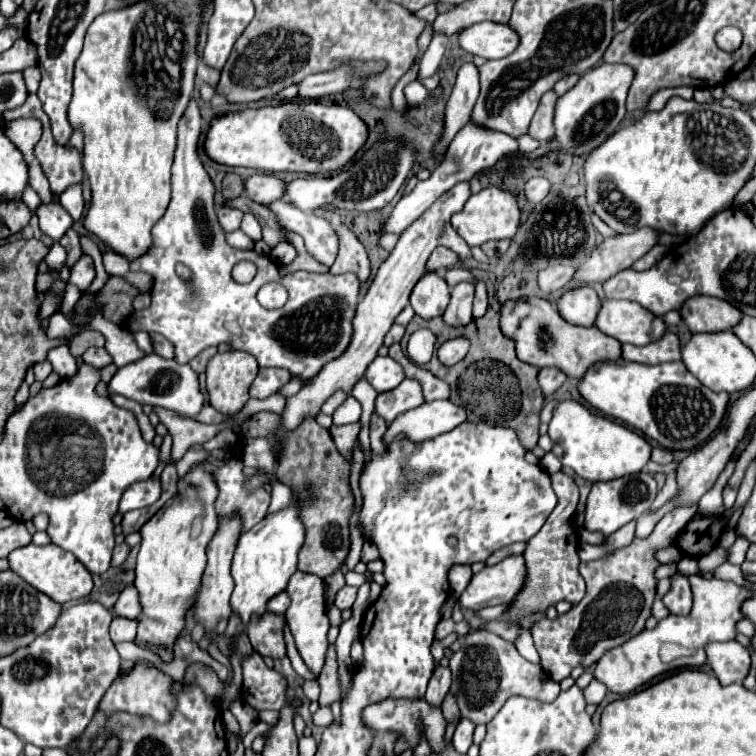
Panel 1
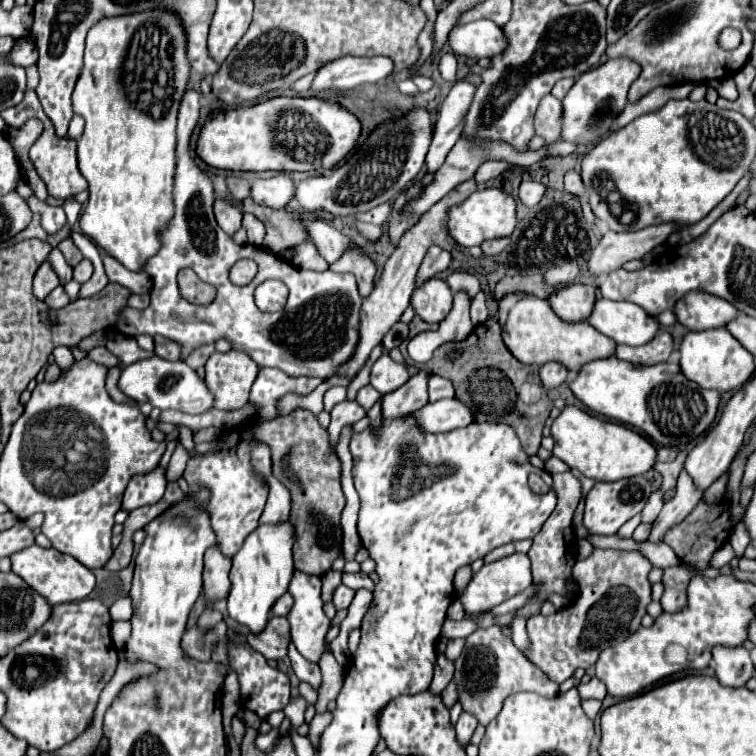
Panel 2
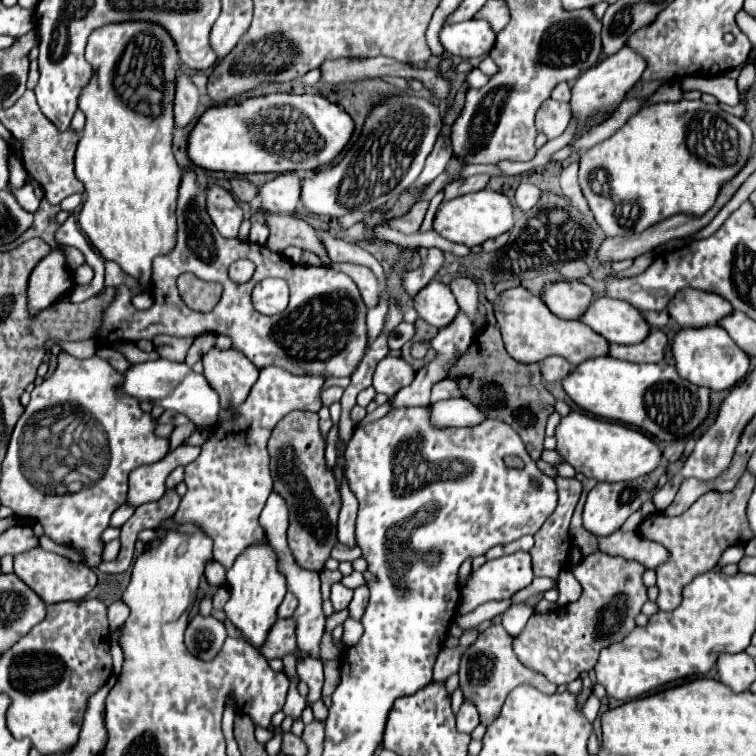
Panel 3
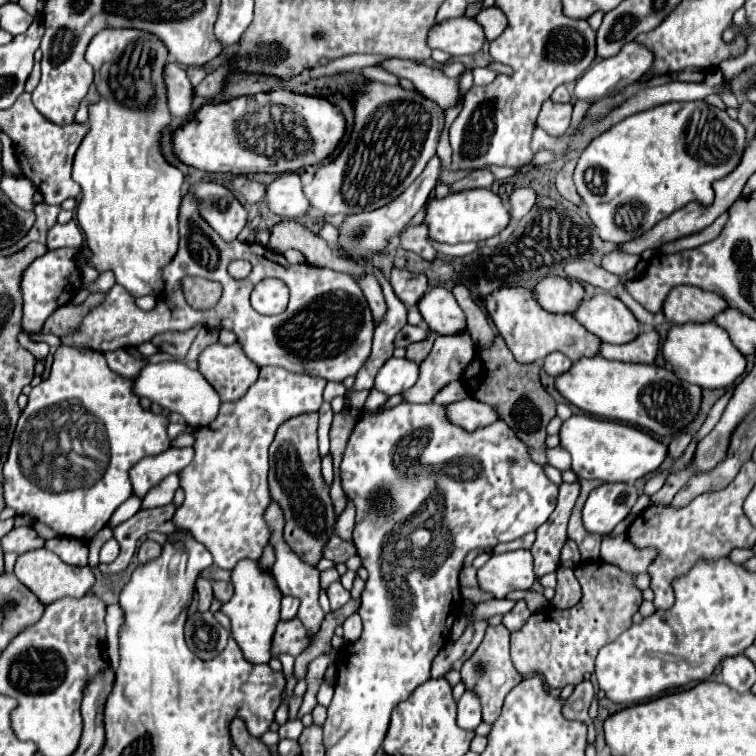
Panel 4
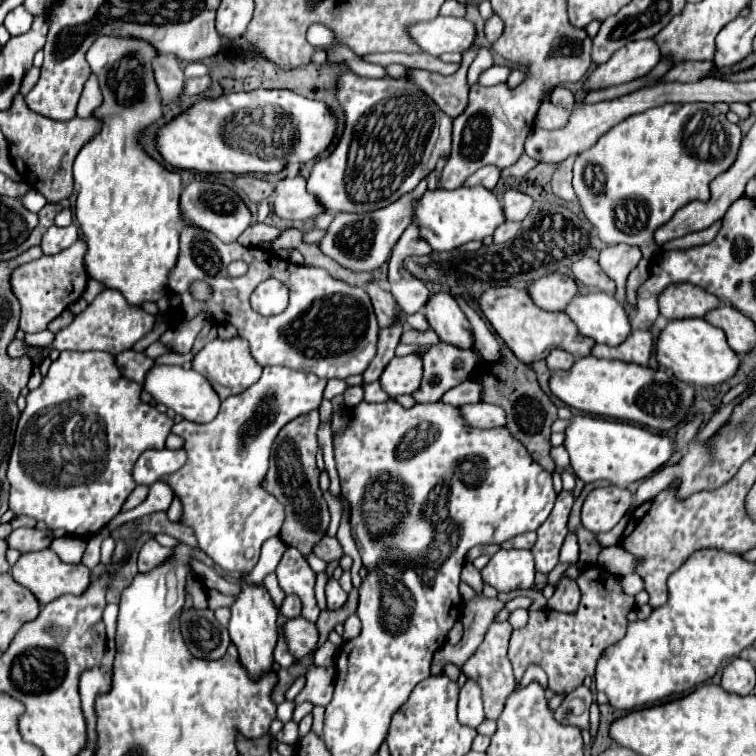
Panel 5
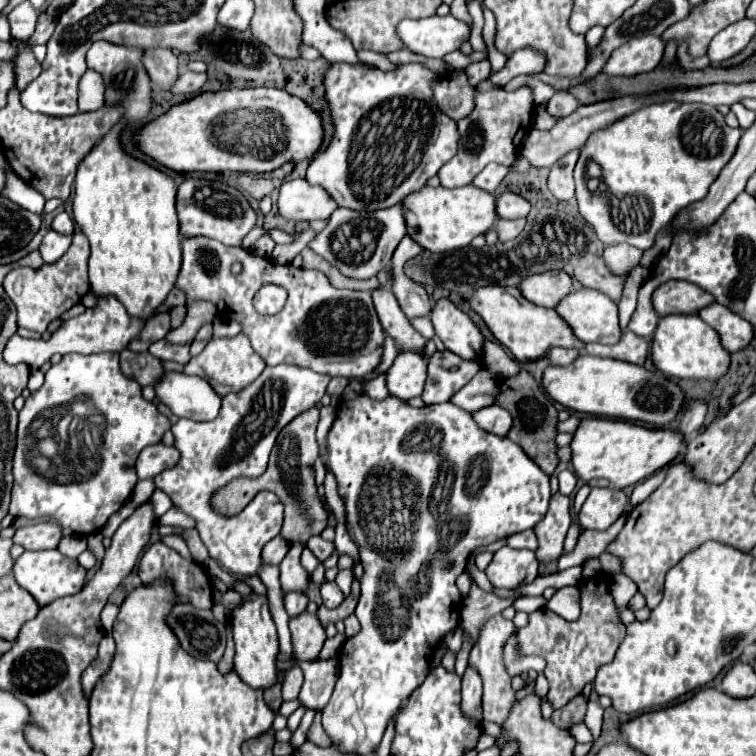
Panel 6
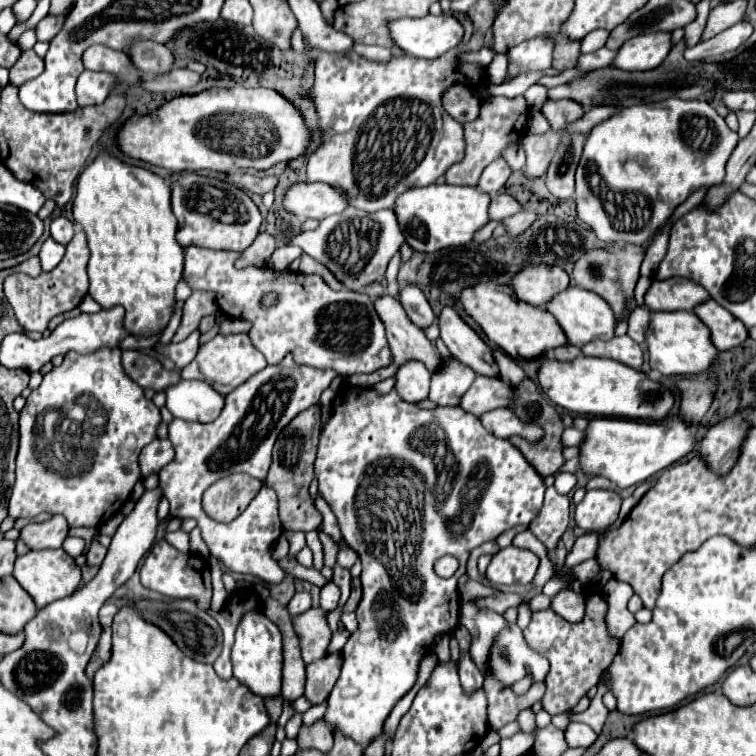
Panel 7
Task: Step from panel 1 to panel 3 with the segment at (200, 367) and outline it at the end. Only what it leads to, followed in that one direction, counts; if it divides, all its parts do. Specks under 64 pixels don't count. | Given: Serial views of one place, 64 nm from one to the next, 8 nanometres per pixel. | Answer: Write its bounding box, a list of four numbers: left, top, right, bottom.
[186,334,216,366]

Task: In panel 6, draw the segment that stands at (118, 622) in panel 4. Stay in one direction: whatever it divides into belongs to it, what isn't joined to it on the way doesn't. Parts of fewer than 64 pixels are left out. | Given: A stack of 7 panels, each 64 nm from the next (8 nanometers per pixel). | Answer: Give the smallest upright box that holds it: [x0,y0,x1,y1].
[102,604,118,632]

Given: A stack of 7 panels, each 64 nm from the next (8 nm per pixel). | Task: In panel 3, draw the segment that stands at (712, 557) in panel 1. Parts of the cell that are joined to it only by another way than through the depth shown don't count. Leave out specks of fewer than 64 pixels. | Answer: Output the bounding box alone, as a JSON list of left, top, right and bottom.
[720,546,744,566]

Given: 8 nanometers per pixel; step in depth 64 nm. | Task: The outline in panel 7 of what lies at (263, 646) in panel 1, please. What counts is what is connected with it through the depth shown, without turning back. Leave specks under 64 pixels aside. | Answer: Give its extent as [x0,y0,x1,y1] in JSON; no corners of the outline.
[292,608,332,664]

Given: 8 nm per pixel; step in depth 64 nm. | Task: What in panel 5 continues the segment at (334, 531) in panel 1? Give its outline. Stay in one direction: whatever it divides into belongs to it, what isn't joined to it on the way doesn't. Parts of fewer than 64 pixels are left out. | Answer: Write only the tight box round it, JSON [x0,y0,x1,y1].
[262,410,330,554]

